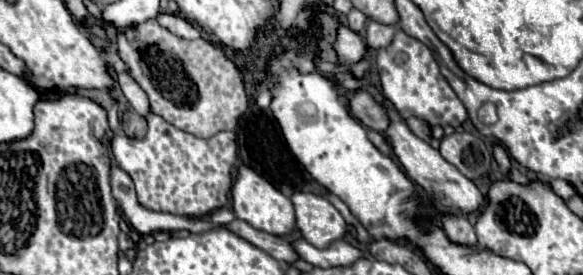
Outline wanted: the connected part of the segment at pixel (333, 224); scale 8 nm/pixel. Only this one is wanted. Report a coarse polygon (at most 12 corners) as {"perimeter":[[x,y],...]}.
{"perimeter":[[295,192],[297,230],[323,248],[343,238],[347,224],[331,202]]}

